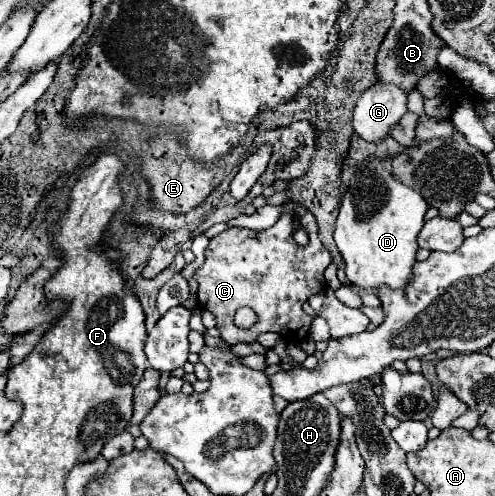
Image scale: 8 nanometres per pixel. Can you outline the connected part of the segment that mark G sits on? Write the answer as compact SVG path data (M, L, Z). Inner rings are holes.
M375 82L359 100L353 114L353 128L365 142L377 142L391 134L407 112L407 94L393 84Z

